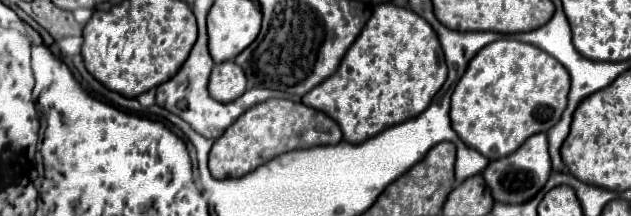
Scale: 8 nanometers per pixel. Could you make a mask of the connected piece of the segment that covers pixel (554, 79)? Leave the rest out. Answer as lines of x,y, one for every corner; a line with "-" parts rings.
498,40
482,48
468,64
452,94
452,128
464,144
496,160
516,152
526,138
548,132
562,116
570,90
566,68
532,44

